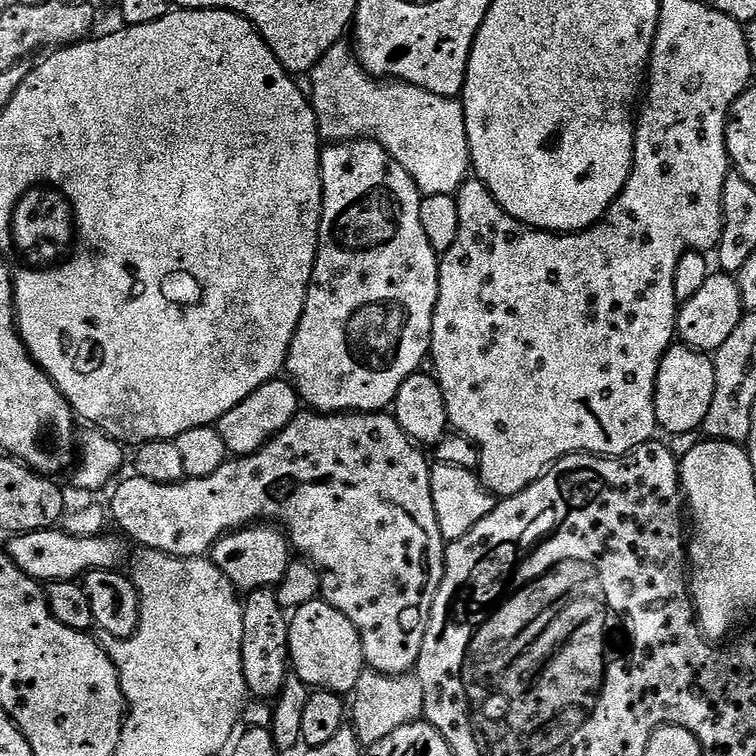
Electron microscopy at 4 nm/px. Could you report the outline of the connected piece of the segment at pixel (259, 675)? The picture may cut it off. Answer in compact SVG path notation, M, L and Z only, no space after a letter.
M259 588L243 601L242 618L242 670L249 693L261 701L276 698L290 673L288 659L289 613L279 604L277 593L272 588Z

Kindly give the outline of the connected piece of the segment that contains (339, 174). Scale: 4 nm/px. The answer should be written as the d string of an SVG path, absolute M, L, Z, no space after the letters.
M375 138L329 143L320 153L320 177L324 187L320 245L286 372L309 409L329 414L383 412L395 405L402 382L421 371L420 363L429 359L440 256L422 230L420 189Z

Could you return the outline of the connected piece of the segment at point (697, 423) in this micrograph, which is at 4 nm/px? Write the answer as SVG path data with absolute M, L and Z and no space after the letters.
M673 343L662 358L656 379L654 410L657 425L672 436L684 436L695 428L696 431L703 429L706 414L710 414L710 402L714 402L715 389L716 366L713 357L683 343Z

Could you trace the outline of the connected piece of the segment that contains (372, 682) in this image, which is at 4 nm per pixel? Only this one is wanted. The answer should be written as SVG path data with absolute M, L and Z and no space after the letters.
M366 668L359 676L352 693L354 704L350 706L350 718L353 729L359 737L361 745L372 747L392 734L394 730L404 725L417 723L424 713L425 695L422 692L420 681L413 675L402 676L382 675L372 669Z

